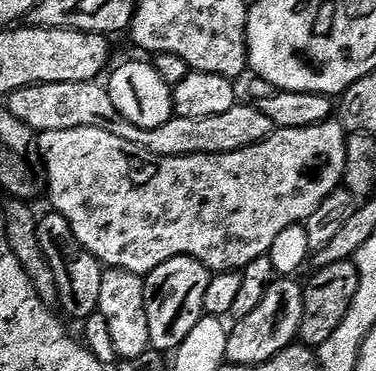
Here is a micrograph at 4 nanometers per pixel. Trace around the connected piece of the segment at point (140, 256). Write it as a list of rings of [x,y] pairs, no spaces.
[[[330,119],[313,126],[295,127],[294,129],[278,128],[266,141],[260,141],[230,153],[192,153],[191,155],[168,157],[152,153],[147,147],[143,147],[139,143],[131,143],[99,125],[71,127],[70,129],[46,129],[36,138],[35,145],[37,149],[41,148],[41,157],[45,160],[43,173],[47,178],[48,196],[53,196],[52,208],[56,212],[62,213],[67,219],[67,223],[71,223],[71,231],[75,231],[75,239],[79,239],[79,243],[83,243],[83,247],[87,251],[91,251],[91,255],[95,255],[102,266],[147,275],[151,271],[155,271],[155,267],[167,263],[167,259],[188,255],[202,261],[210,271],[218,274],[242,270],[255,259],[266,256],[271,243],[275,243],[276,237],[286,227],[305,222],[311,215],[315,215],[319,203],[323,203],[323,199],[327,199],[327,195],[342,188],[345,179],[345,164],[347,163],[348,138],[349,133],[342,122]]]

